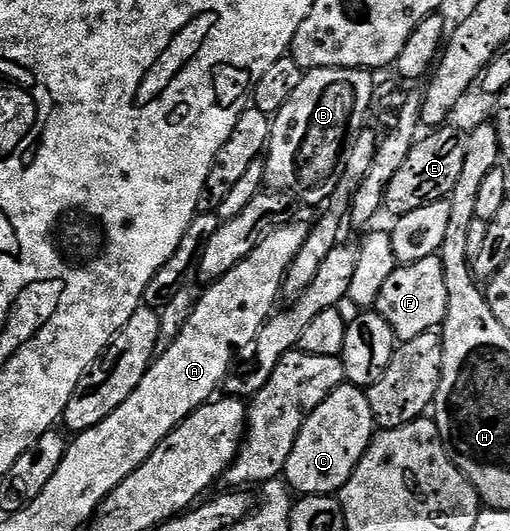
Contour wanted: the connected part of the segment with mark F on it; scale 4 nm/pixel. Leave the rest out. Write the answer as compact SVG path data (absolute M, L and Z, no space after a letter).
M441 255L429 256L420 262L395 267L380 286L373 307L392 326L399 341L411 340L425 332L433 332L441 325L448 310L448 285L444 283Z

